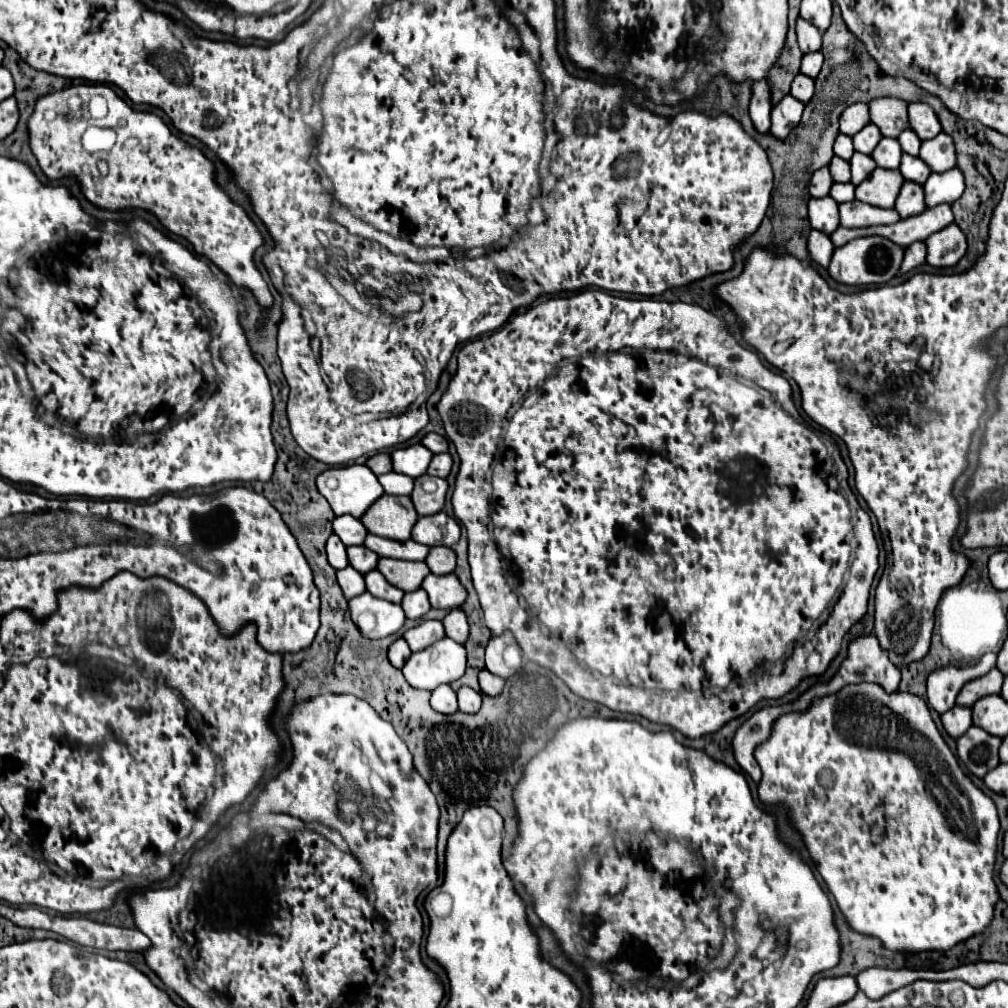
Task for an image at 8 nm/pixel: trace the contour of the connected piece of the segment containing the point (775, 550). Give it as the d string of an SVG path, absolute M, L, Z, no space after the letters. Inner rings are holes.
M586 289L572 297L554 297L534 305L492 335L468 341L458 353L458 371L438 403L438 413L460 455L452 505L454 515L468 531L472 581L488 629L494 635L510 631L526 661L554 671L578 697L602 703L614 711L642 715L648 721L674 727L690 739L718 731L726 721L736 717L736 713L746 713L760 699L782 697L806 675L822 675L840 651L846 631L866 613L872 575L879 568L879 548L870 516L860 507L848 485L848 470L835 442L831 454L828 446L798 423L790 411L796 411L790 383L782 375L766 369L754 351L738 345L728 333L726 323L700 305L654 299L632 301ZM564 359L570 361L560 367ZM744 381L756 383L768 391L770 397L762 397L756 389L744 385ZM520 401L522 405L504 429L508 411ZM504 559L510 559L508 571L502 565ZM849 564L850 577L830 617L818 627L816 637L804 641L812 623L842 585ZM520 597L528 603L528 609L520 603Z

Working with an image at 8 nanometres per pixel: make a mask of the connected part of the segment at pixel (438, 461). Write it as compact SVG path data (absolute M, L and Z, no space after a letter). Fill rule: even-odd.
M440 453L440 455L434 455L434 459L428 467L428 475L448 477L450 469L452 469L452 455L450 453Z

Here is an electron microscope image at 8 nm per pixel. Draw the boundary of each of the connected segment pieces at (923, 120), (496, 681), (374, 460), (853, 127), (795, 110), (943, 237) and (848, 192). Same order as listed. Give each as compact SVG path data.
M910 103L908 105L908 117L910 117L910 127L916 131L916 135L922 141L932 139L942 131L938 117L934 115L934 109L926 103Z
M486 669L480 671L478 679L480 679L480 689L482 689L484 695L492 695L494 697L494 695L498 695L504 689L504 679L498 677L498 675L492 675Z
M376 453L368 459L366 463L376 475L382 475L382 473L390 473L392 471L392 459L388 453Z
M854 103L850 105L842 117L840 117L840 133L844 135L856 135L866 123L870 123L870 111L866 103Z
M786 95L774 109L772 109L772 127L770 133L778 139L784 139L792 127L798 125L802 115L804 103L798 103L798 99L792 99L792 95Z
M952 223L946 231L938 231L938 235L930 235L926 239L928 257L926 261L934 267L952 267L956 265L966 253L966 235L964 231Z
M834 183L830 189L830 197L834 197L838 203L846 203L854 199L854 185L852 183Z

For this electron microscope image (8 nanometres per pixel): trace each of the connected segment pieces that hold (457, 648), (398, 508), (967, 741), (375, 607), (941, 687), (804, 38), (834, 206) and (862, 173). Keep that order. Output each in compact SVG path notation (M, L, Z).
M444 637L424 651L412 653L402 673L416 689L434 691L442 683L460 679L466 671L466 647Z
M382 495L360 521L364 523L368 533L396 541L408 541L416 519L418 513L410 497Z
M972 725L970 731L966 731L958 739L958 759L972 775L984 777L988 771L1000 765L1000 759L998 759L1000 745L1002 745L1002 739Z
M362 593L348 601L352 621L368 639L384 639L402 629L406 615L402 605L382 601L370 593Z
M960 667L939 668L931 672L927 677L927 703L936 709L938 713L946 713L956 705L958 691L964 687L966 681L972 681L972 667L960 669Z
M798 17L798 21L796 21L796 35L798 35L802 53L818 51L822 45L822 33L812 23L806 23L802 17Z
M830 197L822 199L810 199L808 203L808 215L810 215L810 225L812 229L818 229L826 235L838 229L838 203Z
M854 153L854 157L850 159L850 165L852 165L852 183L854 185L860 185L874 169L876 169L876 163L870 155L862 155L862 153Z

